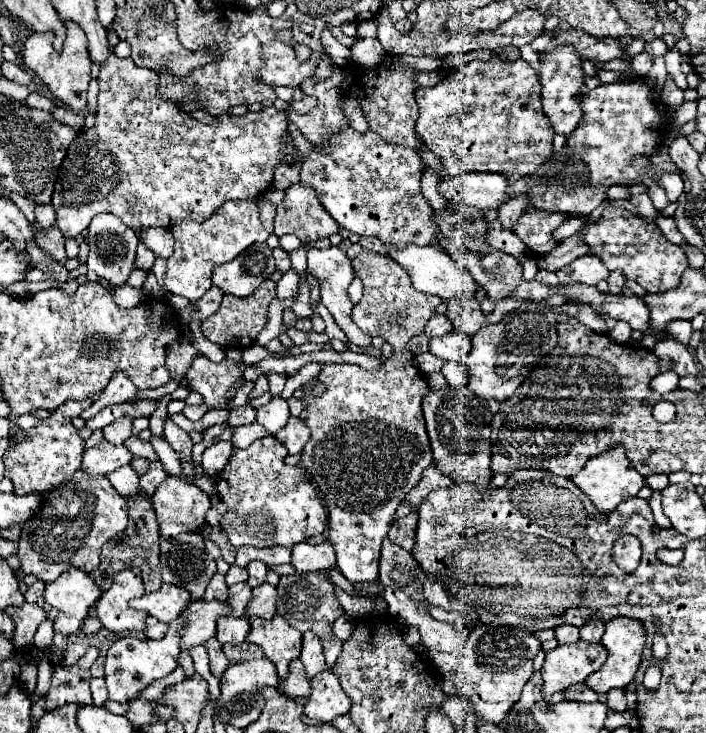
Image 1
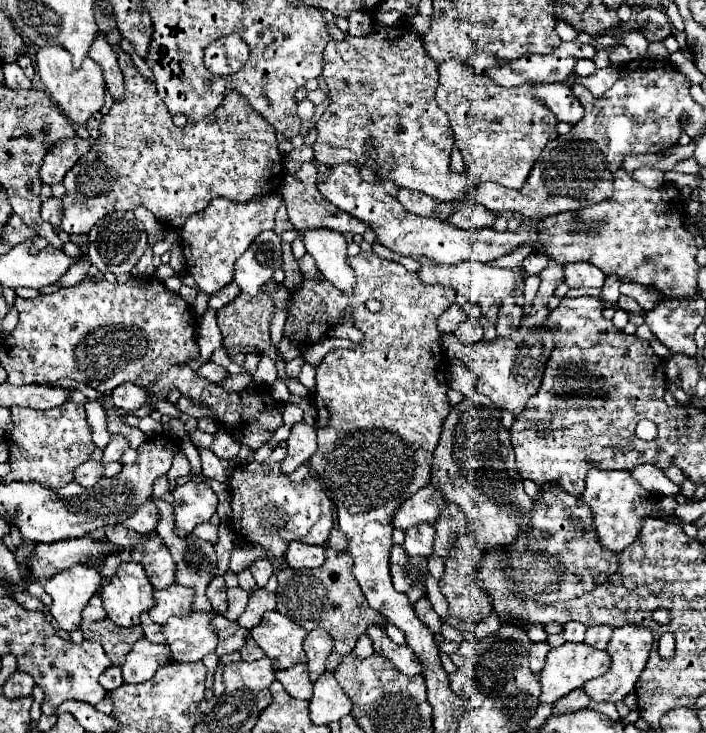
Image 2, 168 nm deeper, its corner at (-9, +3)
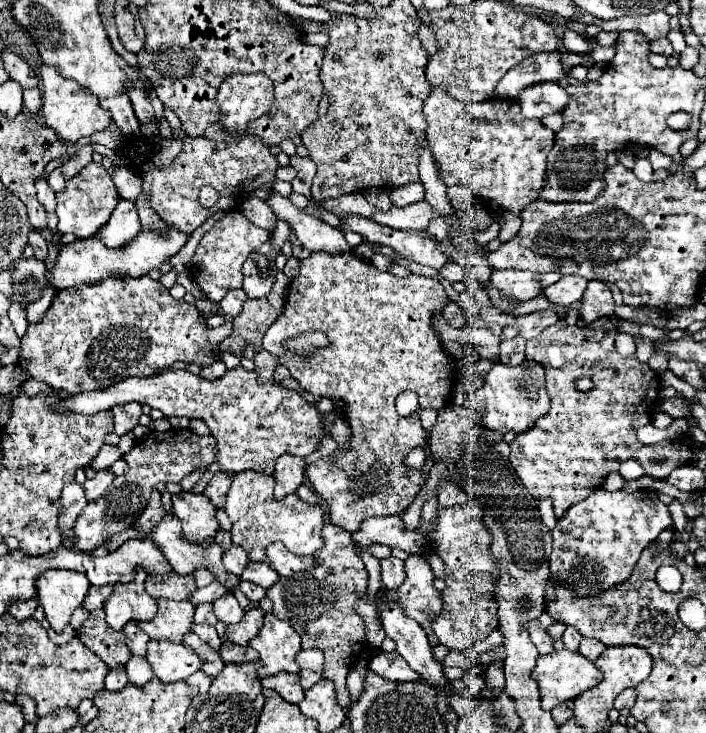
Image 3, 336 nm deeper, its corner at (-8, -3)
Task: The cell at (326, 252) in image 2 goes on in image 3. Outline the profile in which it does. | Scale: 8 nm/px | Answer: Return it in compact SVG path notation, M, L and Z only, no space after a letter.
M271 192L265 202L279 220L289 224L303 248L311 252L321 250L327 254L341 254L349 250L349 244L339 228L333 228L321 218L299 210L287 196Z

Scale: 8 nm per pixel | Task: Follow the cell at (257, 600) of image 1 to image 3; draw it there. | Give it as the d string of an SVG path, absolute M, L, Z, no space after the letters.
M253 606L251 610L245 612L245 616L241 618L241 622L227 626L225 638L227 638L229 642L233 642L233 644L247 646L249 640L253 640L253 638L259 634L259 630L261 630L261 626L263 626L263 616L265 616L265 612L259 610L257 606Z

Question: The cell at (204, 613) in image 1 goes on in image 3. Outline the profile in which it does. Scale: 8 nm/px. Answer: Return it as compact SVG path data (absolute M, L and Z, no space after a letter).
M151 640L147 644L145 660L149 662L153 674L161 682L177 682L201 668L201 660L193 650L175 642Z

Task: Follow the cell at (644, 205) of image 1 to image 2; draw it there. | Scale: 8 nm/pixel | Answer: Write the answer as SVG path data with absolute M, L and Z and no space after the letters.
M638 168L638 170L634 170L632 176L644 188L662 188L664 186L664 172L656 170L656 168Z

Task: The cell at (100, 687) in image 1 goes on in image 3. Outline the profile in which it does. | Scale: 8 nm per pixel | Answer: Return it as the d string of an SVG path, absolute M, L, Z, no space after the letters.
M121 664L121 666L117 666L117 668L113 668L109 674L107 674L107 678L105 678L105 688L107 690L121 690L125 684L127 684L129 680L127 680L127 672L125 672L125 666Z

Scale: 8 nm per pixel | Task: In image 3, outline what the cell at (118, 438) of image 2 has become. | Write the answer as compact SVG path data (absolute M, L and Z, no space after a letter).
M99 470L95 478L85 480L85 482L83 482L83 490L85 490L85 498L87 498L87 502L99 500L99 498L107 492L107 488L111 486L113 478L115 478L115 476L109 474L109 470Z

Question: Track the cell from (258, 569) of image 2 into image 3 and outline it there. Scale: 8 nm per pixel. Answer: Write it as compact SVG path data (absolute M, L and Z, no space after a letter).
M249 562L241 574L241 580L249 580L253 584L269 588L279 580L279 574L267 562Z

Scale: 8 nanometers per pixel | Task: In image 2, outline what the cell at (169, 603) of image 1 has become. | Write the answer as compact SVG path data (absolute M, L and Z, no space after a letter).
M170 584L164 590L154 590L154 608L148 614L156 624L166 624L170 616L186 616L186 612L192 610L194 594L196 592L192 588L180 584Z

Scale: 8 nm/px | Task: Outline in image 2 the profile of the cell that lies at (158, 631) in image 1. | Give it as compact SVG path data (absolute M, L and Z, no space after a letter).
M142 614L142 624L140 624L140 626L144 628L144 636L146 636L150 642L154 642L154 644L166 642L166 636L164 636L164 632L162 632L162 626L156 624L156 622L152 622L148 614Z

